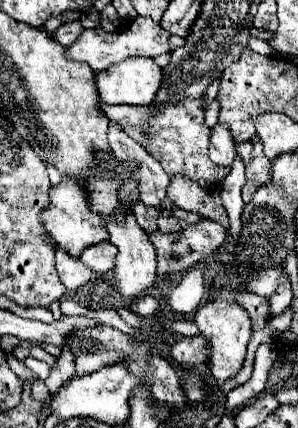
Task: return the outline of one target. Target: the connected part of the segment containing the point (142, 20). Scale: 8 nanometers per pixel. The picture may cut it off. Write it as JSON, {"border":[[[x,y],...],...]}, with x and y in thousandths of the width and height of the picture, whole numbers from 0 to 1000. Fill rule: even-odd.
{"border":[[[460,37],[426,61],[413,61],[413,70],[399,70],[399,75],[352,75],[339,61],[312,65],[312,70],[279,70],[272,84],[238,107],[225,107],[218,131],[232,140],[252,140],[252,145],[292,145],[312,159],[312,168],[346,168],[366,154],[379,154],[433,131],[520,136],[534,126],[574,121],[567,84],[574,79],[554,75],[534,51],[500,47],[500,37]]]}

